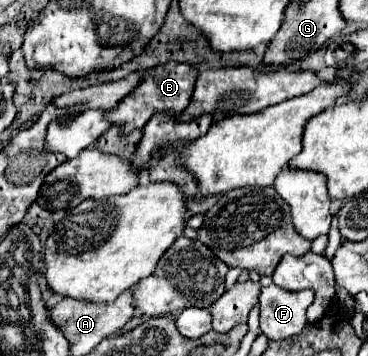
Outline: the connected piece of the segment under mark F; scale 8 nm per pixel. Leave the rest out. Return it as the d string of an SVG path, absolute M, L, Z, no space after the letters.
M276 285L264 287L260 293L260 331L268 339L288 339L300 335L306 327L306 309L312 305L312 291L290 293Z

